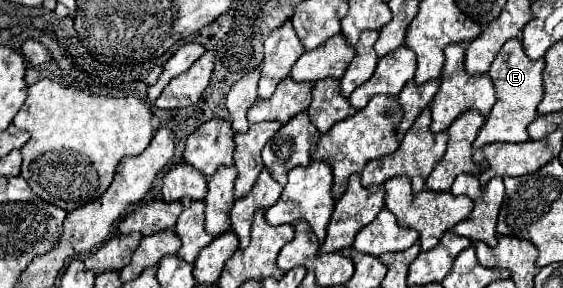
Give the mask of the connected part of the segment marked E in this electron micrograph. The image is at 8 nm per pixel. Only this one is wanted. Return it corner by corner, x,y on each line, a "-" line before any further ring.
509,39
501,51
497,53
495,61
491,63
489,69
489,77
493,79
495,91
497,91
497,103
493,105
489,117
485,119
485,125
481,127
473,149
485,147
489,143
521,143
527,141
527,125
537,117
537,105
543,99
543,65
545,61
533,61
525,55
523,47
521,47
521,39

